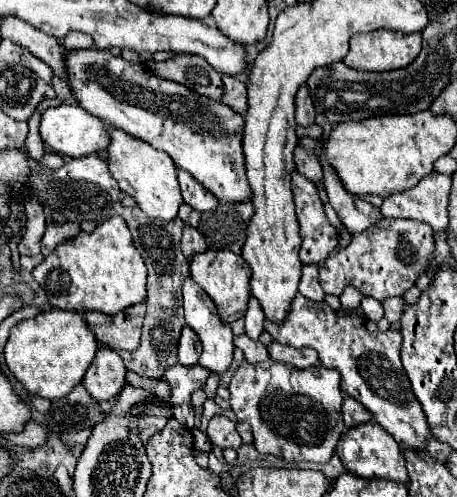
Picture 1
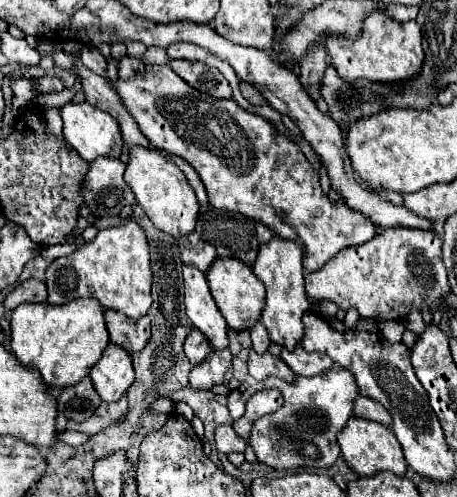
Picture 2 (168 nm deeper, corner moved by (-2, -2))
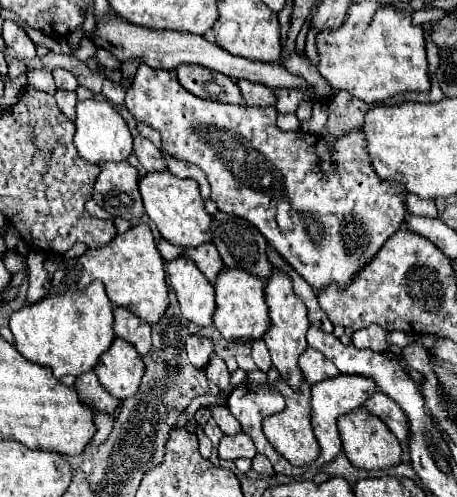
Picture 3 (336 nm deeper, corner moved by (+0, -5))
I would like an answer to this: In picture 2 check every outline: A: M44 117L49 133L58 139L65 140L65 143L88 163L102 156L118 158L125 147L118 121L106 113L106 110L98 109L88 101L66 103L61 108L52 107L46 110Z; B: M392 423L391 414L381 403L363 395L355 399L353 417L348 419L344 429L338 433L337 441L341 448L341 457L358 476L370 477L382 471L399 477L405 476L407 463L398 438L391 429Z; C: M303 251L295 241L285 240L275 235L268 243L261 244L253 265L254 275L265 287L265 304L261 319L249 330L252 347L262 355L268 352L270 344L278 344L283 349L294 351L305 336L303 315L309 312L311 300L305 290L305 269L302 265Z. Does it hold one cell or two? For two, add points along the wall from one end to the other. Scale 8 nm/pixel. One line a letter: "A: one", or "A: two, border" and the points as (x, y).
A: two, border (61, 108), (60, 116), (62, 119), (63, 139)
B: two, border (353, 416), (375, 420), (390, 426)
C: two, border (258, 320), (266, 329), (271, 343)

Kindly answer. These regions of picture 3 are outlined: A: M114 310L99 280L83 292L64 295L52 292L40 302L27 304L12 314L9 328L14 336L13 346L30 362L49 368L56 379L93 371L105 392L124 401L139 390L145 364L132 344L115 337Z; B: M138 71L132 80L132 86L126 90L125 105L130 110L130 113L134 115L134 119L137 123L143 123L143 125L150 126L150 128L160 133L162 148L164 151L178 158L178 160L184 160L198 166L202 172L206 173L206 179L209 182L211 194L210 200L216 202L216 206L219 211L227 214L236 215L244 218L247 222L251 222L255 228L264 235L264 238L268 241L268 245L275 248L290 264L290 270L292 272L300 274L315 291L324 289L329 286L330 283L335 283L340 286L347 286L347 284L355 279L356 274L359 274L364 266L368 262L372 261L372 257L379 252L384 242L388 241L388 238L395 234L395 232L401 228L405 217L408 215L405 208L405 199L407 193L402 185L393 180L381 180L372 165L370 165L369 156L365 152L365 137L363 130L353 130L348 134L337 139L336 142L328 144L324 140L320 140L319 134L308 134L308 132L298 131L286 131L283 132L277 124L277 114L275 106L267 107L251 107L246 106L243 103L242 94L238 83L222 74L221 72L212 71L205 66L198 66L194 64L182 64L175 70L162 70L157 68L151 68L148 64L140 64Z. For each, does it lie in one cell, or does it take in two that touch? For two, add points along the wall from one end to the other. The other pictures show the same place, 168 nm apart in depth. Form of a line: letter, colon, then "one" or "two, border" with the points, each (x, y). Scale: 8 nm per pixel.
A: two, border (115, 337), (99, 356), (93, 366), (93, 370)
B: two, border (175, 70), (179, 83), (200, 98), (214, 99), (233, 104), (242, 103)

